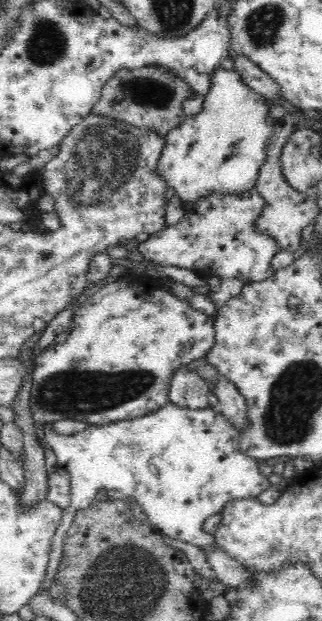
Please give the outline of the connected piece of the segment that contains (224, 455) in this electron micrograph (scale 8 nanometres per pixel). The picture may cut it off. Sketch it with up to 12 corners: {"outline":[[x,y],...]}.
{"outline":[[169,402],[58,434],[70,472],[40,591],[76,511],[115,489],[155,530],[212,549],[203,530],[271,486],[215,408]]}

